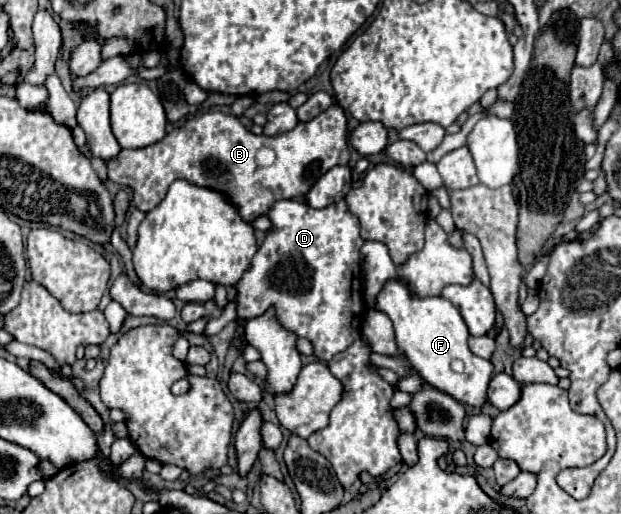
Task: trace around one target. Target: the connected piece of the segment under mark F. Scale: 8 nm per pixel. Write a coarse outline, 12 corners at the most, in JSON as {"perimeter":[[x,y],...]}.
{"perimeter":[[388,280],[374,310],[434,388],[482,408],[490,360],[446,298]]}

